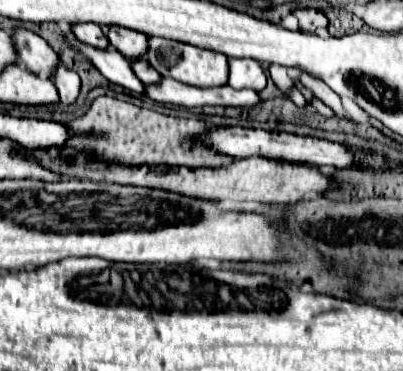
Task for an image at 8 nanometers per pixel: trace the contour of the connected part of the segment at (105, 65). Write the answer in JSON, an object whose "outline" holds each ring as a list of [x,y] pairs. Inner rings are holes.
{"outline":[[[68,35],[68,41],[80,53],[84,53],[108,81],[122,85],[124,89],[138,93],[138,95],[146,93],[146,87],[142,85],[142,81],[138,81],[136,73],[130,67],[130,61],[126,57],[122,57],[122,53],[118,53],[112,45],[108,49],[100,51],[100,49],[90,49],[90,45],[82,45],[80,41],[74,39],[74,35]]]}

